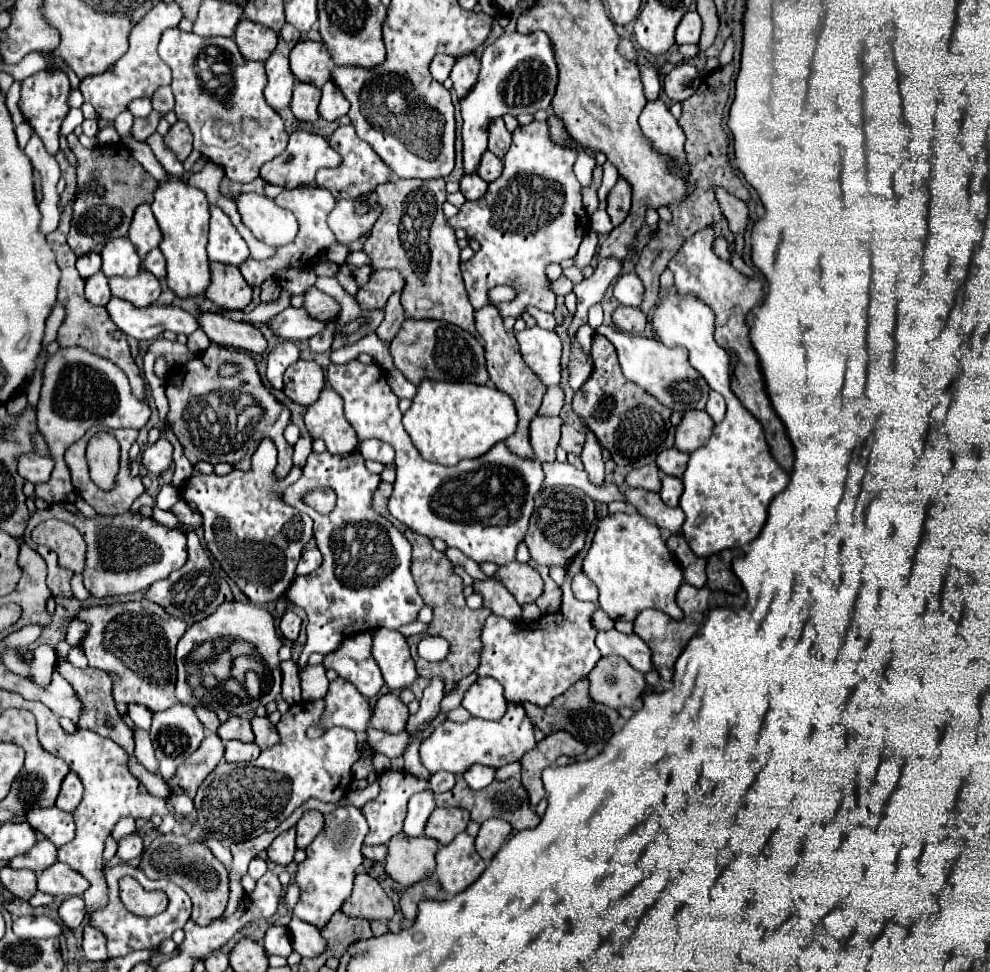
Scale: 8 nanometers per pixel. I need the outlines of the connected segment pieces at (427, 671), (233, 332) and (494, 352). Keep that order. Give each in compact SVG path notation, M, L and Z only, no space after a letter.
M401 528L401 532L405 534L405 538L411 542L413 546L413 560L411 560L411 572L413 572L413 578L415 578L415 584L419 588L419 594L423 598L423 602L433 610L433 620L431 620L431 626L417 634L415 638L423 636L423 634L437 634L437 636L443 636L451 642L451 654L447 656L445 662L421 662L421 658L417 658L417 642L409 642L409 648L411 648L411 656L417 664L417 674L423 676L423 678L433 678L437 674L443 674L445 678L445 684L447 688L451 688L455 682L459 682L461 678L469 676L471 672L477 670L477 664L479 664L479 650L481 650L481 640L479 640L479 634L481 634L481 628L485 624L485 618L489 616L487 608L479 608L479 610L471 610L467 604L465 604L465 598L463 598L463 582L461 578L453 572L453 564L449 562L449 558L435 550L431 546L431 540L425 538L425 536L419 536L417 532L411 532L409 528Z
M201 312L197 322L213 344L223 344L225 348L247 350L253 354L259 354L267 348L267 340L253 324L235 322L219 316L217 312Z
M485 304L481 310L475 312L475 326L477 326L479 336L485 342L485 360L487 360L487 372L491 376L491 382L499 390L507 392L515 400L515 406L517 406L517 414L519 414L517 430L505 440L505 444L515 454L519 454L523 458L533 458L533 450L529 444L529 424L541 406L541 400L543 400L543 394L547 392L547 386L539 378L535 378L531 368L527 368L527 364L523 362L513 330L507 332L507 328L503 326L503 316L499 316L499 310L493 304Z

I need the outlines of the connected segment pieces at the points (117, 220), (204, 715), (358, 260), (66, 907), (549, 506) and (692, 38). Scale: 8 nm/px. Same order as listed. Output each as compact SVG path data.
M69 134L67 140L71 152L77 158L77 184L85 186L85 182L91 180L93 176L105 184L105 196L97 196L95 192L89 190L83 192L73 204L75 212L67 242L77 256L83 256L87 252L101 252L101 248L113 238L127 236L135 208L145 202L151 204L157 180L123 146L97 146L93 150L87 150L81 146L75 134Z
M195 708L195 712L197 712L199 720L203 720L203 726L205 726L207 730L211 730L211 732L217 730L219 718L217 718L215 712L211 712L211 710L207 710L207 708Z
M363 250L353 251L348 255L346 262L353 269L361 266L369 266L369 256Z
M71 896L67 898L61 906L59 906L59 916L63 920L63 924L71 930L79 928L85 920L85 902L79 896Z
M555 486L543 488L535 496L535 510L531 516L529 532L525 536L525 544L531 552L531 558L543 566L563 566L567 564L585 542L585 532L595 518L593 500L575 486Z
M689 10L679 22L675 42L677 44L697 44L699 36L701 36L701 16L697 14L697 10Z

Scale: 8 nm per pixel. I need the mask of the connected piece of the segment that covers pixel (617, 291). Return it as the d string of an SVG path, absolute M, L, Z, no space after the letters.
M625 274L615 282L613 294L623 306L639 306L643 300L643 282L635 274Z

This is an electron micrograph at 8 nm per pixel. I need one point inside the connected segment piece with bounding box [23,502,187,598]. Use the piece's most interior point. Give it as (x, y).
(126, 553)

